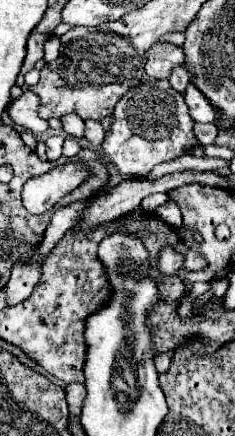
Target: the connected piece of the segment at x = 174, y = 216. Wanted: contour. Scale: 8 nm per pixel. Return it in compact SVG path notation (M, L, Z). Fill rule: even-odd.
M168 200L166 204L162 204L158 210L156 210L158 218L162 218L166 224L170 224L172 228L180 228L182 226L182 216L180 216L180 210L178 206L174 204L174 200Z

